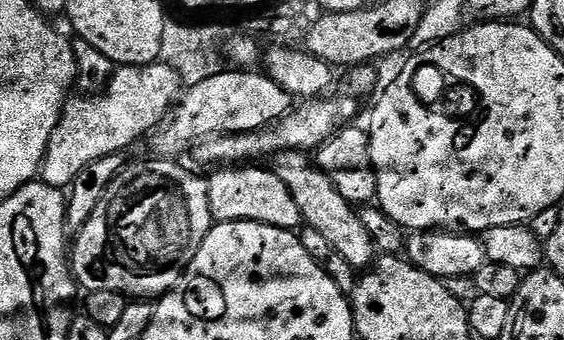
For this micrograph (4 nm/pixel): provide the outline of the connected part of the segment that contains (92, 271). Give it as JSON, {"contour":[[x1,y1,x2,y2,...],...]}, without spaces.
{"contour":[[152,157,146,163,133,163,124,168,121,174,113,181,112,189,106,191,104,199,98,203,97,208,89,214,89,219,83,225,83,229,76,232,75,239,77,244,71,247,71,270,75,276,76,282,80,284,86,292,91,291,118,291,126,297,136,297,138,300,145,301,150,297,160,297,176,287,181,276,184,275,189,263,199,253,199,245,207,237,207,233,214,225,213,214,209,208,209,185,204,178,200,179,197,175,192,175,181,163,173,163,169,157]]}

